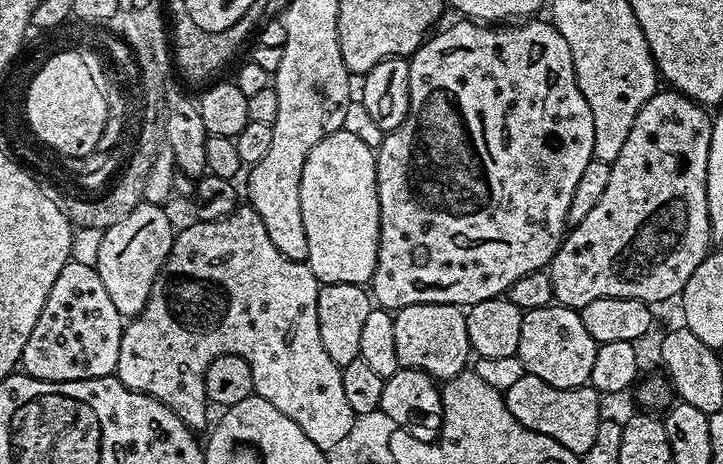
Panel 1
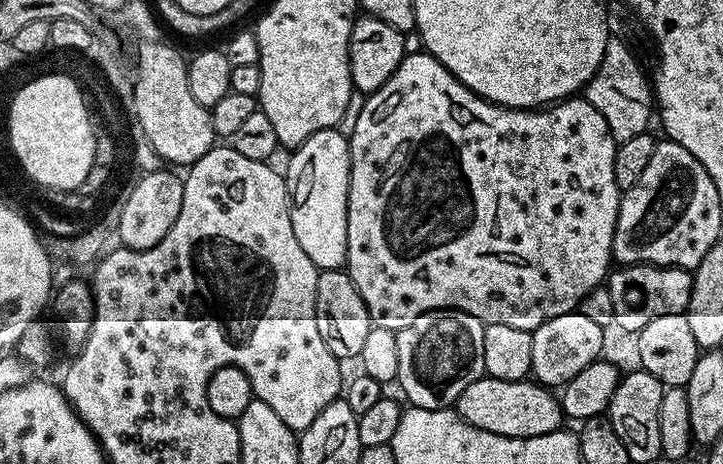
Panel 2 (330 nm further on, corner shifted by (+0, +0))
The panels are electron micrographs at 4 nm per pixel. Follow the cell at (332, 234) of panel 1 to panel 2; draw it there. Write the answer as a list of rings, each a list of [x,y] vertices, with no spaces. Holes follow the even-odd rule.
[[[336,128],[318,130],[310,138],[306,138],[306,142],[302,142],[300,147],[291,153],[292,161],[288,164],[288,172],[286,171],[290,197],[290,222],[294,226],[294,238],[298,238],[298,246],[302,246],[302,250],[306,250],[306,258],[310,258],[310,262],[314,262],[314,266],[318,270],[340,270],[348,262],[346,258],[346,210],[348,209],[348,183],[350,182],[350,150],[348,149],[348,142],[349,137],[343,136]]]

